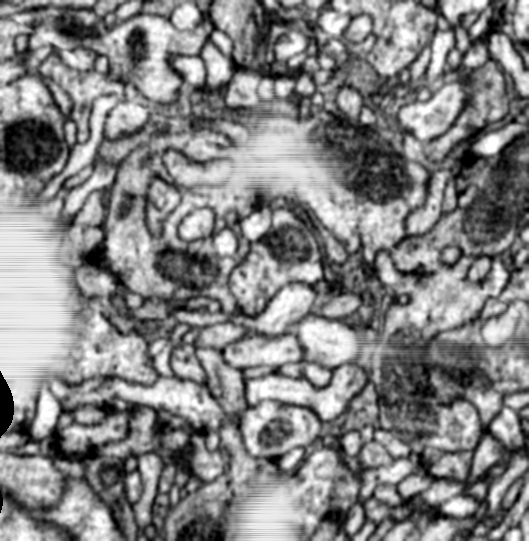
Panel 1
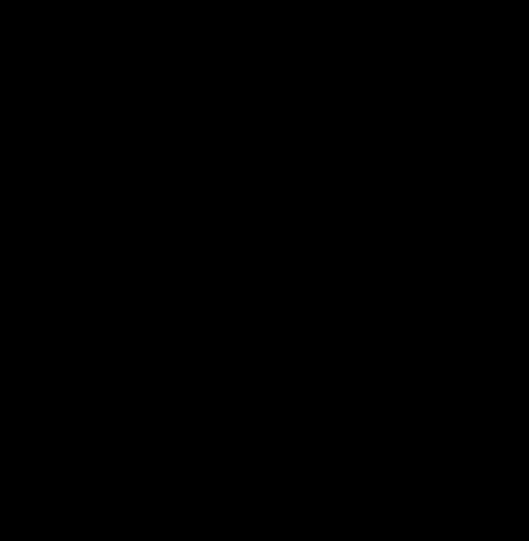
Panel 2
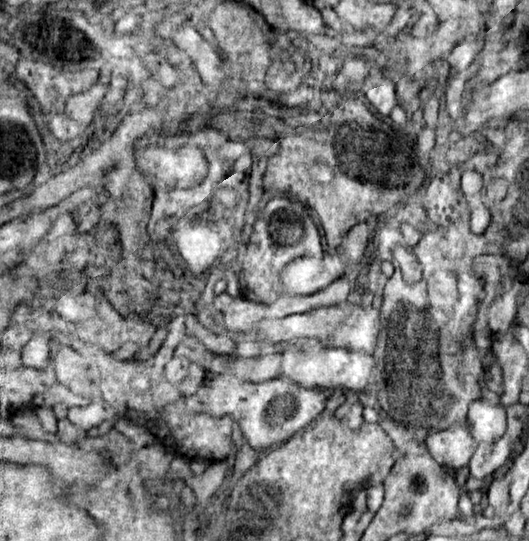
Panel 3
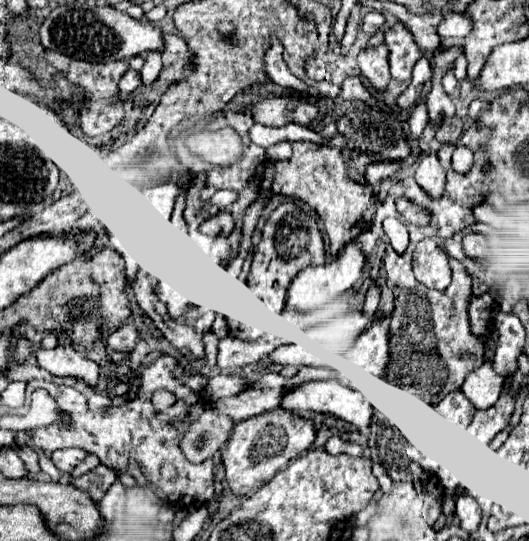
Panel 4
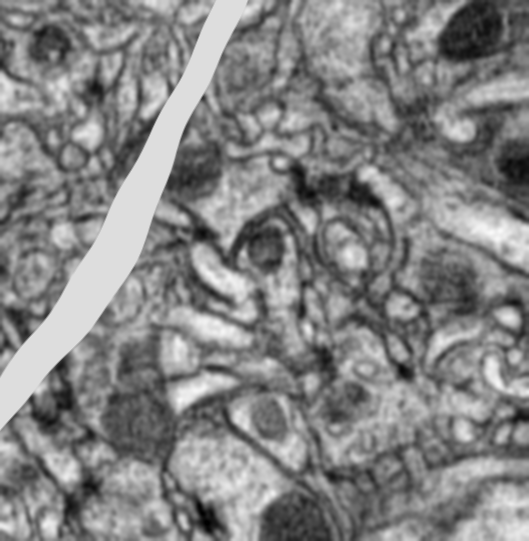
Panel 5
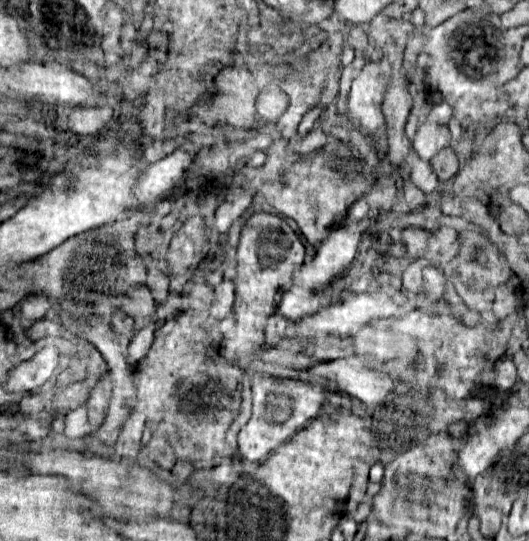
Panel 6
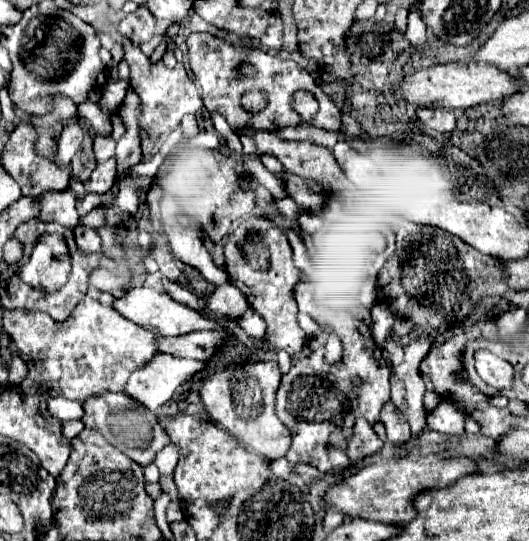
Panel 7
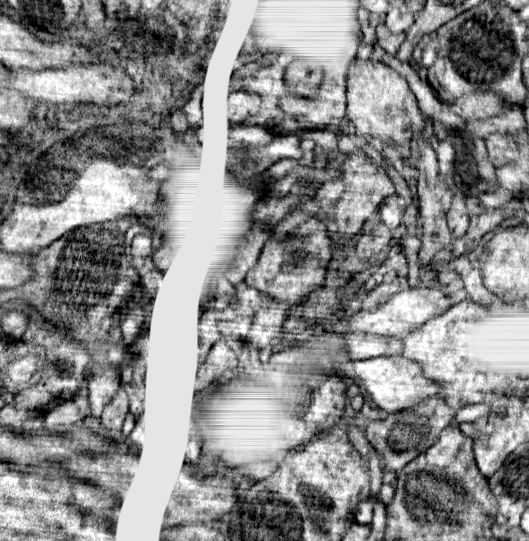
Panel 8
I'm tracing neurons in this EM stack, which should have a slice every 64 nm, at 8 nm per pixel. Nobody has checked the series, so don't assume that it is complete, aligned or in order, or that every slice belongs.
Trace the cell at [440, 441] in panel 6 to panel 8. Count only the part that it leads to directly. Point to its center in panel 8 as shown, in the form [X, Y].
[442, 501]

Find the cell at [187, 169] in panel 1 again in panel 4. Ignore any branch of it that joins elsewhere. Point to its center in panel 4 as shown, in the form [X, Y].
[218, 148]

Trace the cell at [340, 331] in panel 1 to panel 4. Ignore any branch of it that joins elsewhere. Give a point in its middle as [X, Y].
[369, 357]

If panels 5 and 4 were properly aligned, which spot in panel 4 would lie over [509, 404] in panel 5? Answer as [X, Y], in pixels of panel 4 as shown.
[22, 433]

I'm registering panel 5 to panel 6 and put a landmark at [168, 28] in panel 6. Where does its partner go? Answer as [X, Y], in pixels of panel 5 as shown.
[371, 34]

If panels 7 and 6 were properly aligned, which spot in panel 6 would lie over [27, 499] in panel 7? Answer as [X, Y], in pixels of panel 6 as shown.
[501, 499]

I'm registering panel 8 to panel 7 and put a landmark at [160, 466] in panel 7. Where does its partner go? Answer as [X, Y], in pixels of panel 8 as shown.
[379, 468]

